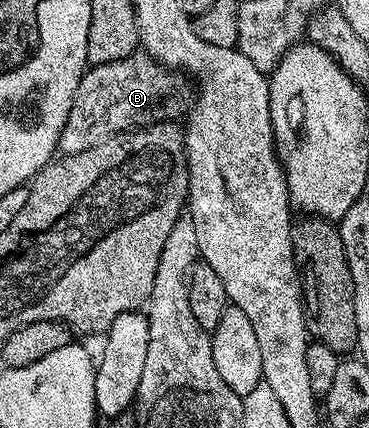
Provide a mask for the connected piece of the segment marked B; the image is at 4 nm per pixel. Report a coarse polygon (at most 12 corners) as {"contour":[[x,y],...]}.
{"contour":[[144,52],[81,78],[60,153],[171,122],[185,86]]}

